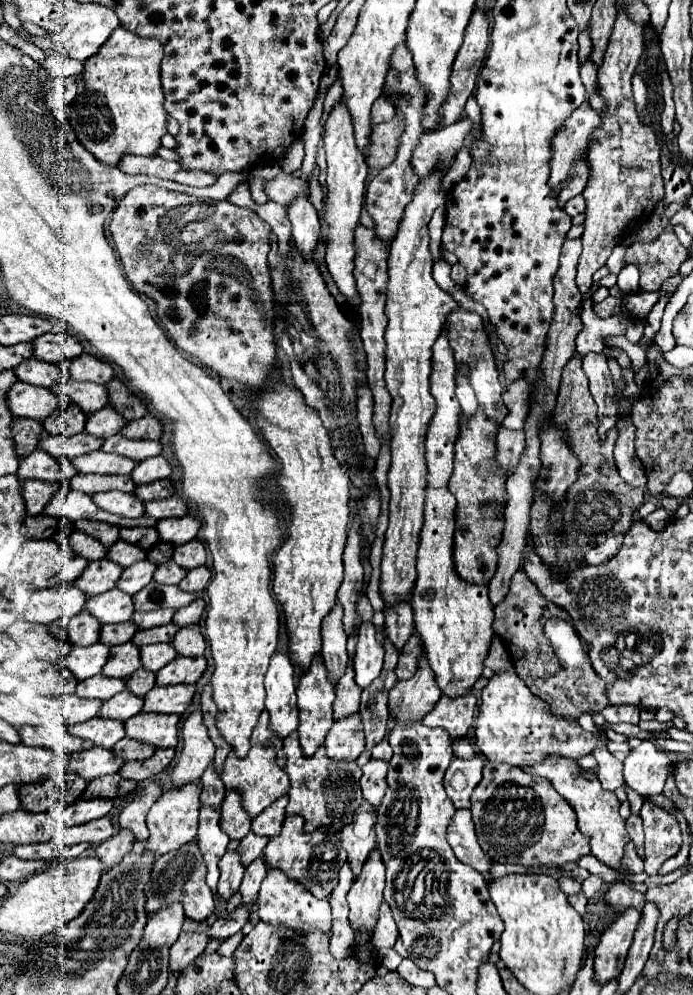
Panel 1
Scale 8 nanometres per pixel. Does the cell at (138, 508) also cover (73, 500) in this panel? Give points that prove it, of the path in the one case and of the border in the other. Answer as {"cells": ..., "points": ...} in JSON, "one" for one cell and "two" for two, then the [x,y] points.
{"cells":"two","points":[[91,496],[92,501],[105,512],[113,513],[114,515],[119,515],[120,517],[127,518],[143,517],[145,514]]}

